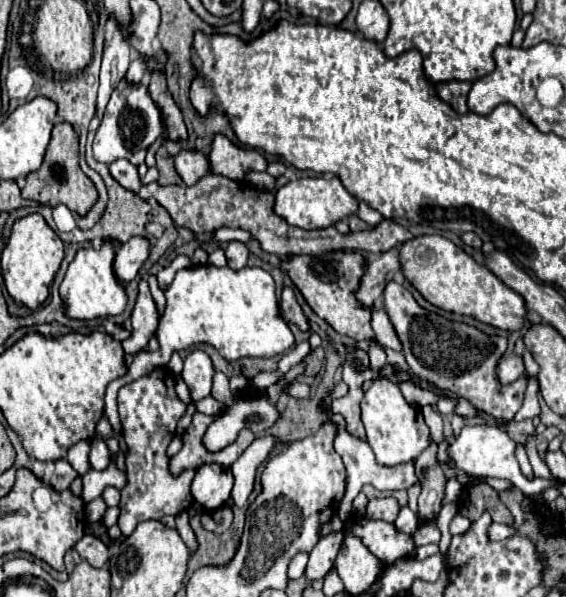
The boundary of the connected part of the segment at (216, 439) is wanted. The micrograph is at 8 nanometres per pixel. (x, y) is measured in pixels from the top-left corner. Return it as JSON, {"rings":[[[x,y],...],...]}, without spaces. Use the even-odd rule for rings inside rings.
{"rings":[[[265,397],[257,399],[235,399],[225,413],[213,421],[209,431],[205,433],[205,447],[209,451],[219,451],[225,445],[233,443],[237,439],[237,433],[241,427],[249,427],[253,433],[271,429],[281,419],[277,407],[267,401]]]}

